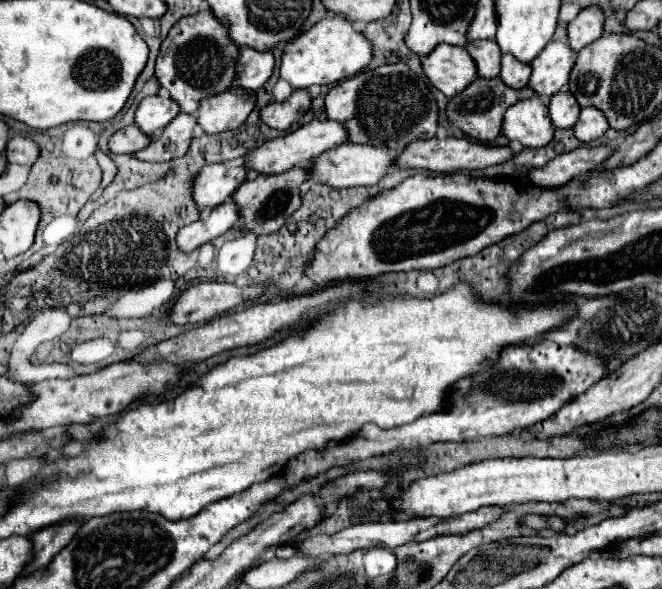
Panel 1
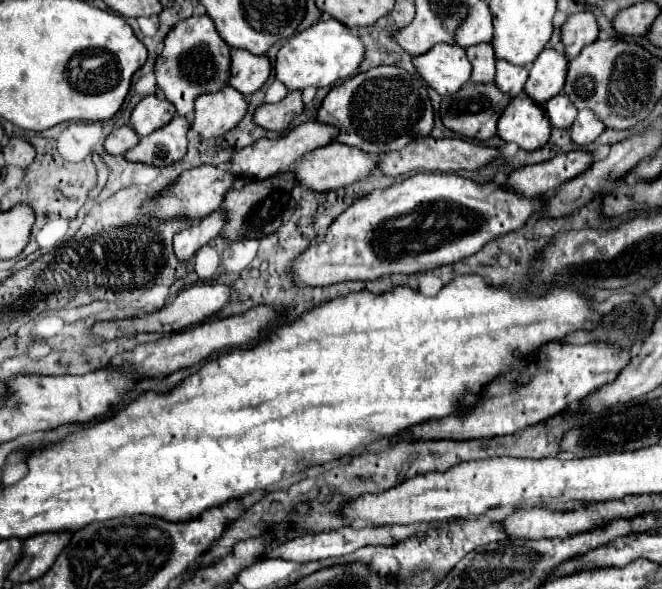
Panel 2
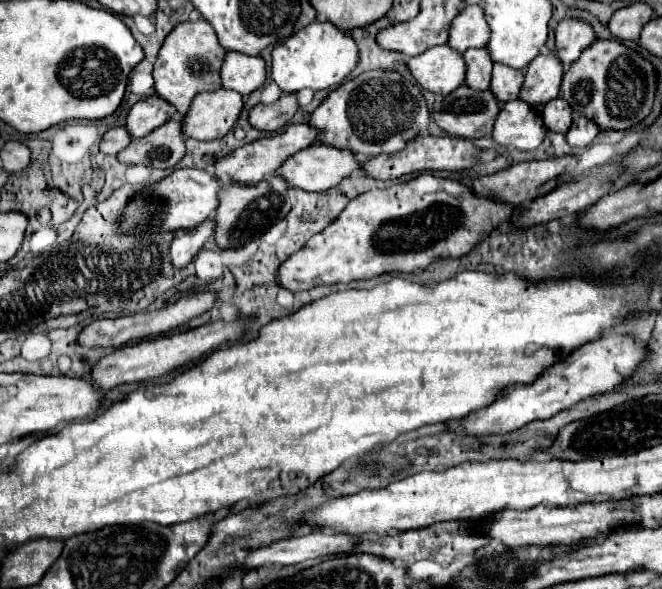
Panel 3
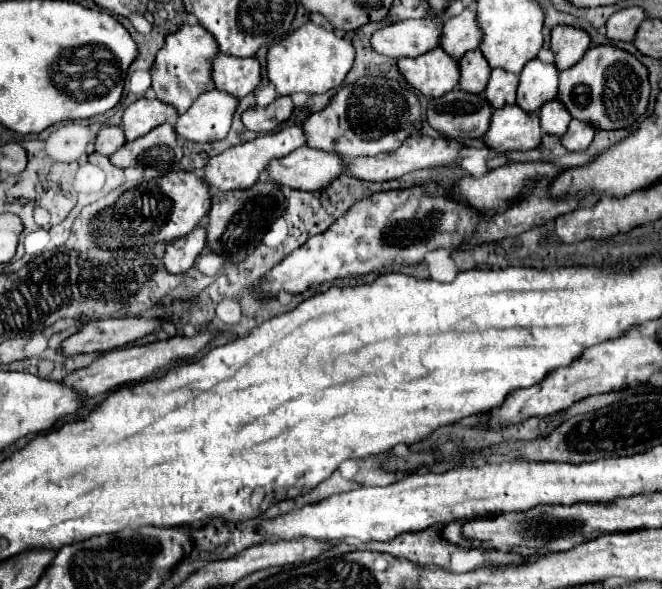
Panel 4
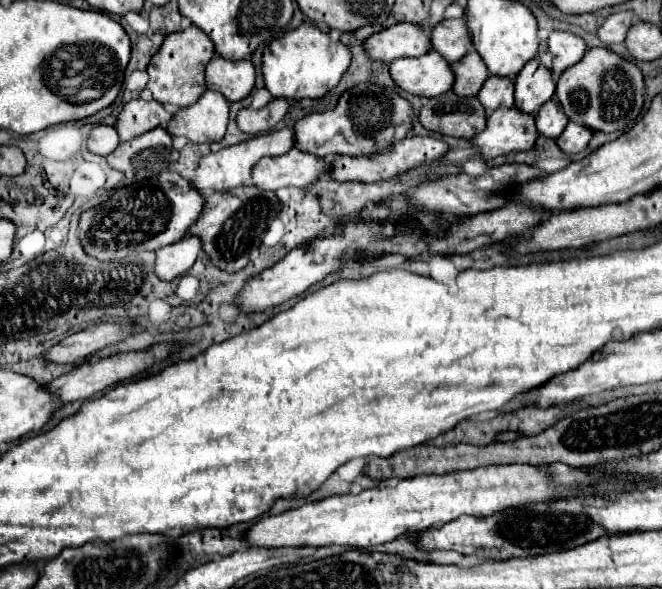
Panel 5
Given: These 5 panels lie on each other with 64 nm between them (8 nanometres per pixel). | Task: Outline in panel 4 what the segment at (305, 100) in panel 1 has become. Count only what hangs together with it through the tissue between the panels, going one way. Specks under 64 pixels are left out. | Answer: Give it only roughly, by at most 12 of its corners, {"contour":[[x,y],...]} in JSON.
{"contour":[[290,96],[254,106],[242,122],[254,132],[274,132],[294,112]]}

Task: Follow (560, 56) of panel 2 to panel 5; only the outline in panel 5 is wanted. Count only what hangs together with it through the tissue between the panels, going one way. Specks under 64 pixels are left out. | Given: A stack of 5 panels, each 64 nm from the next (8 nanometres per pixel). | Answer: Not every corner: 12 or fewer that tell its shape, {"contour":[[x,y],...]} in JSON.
{"contour":[[530,60],[516,76],[516,108],[536,114],[556,92],[552,70]]}

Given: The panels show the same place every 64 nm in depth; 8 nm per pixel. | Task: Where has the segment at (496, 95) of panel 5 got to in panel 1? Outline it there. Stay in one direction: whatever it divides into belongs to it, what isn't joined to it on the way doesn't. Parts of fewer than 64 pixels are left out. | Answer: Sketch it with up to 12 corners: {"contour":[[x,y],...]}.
{"contour":[[502,54],[500,78],[510,88],[528,86],[530,64]]}

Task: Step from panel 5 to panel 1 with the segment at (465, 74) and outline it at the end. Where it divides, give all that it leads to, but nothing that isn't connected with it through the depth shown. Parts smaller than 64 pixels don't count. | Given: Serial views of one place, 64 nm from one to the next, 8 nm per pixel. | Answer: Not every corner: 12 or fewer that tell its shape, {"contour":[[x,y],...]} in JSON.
{"contour":[[494,40],[466,46],[478,76],[496,78],[500,46]]}

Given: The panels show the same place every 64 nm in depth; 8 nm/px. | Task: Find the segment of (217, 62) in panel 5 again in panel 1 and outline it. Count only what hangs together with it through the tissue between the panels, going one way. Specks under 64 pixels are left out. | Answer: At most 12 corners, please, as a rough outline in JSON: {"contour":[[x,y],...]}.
{"contour":[[240,48],[236,86],[258,90],[274,72],[274,54]]}

